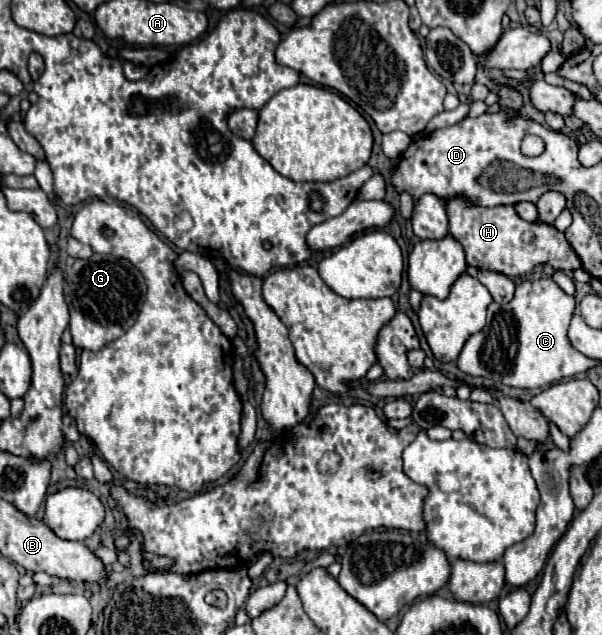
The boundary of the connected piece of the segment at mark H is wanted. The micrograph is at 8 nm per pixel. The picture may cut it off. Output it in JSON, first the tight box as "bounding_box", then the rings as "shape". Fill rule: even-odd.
{"bounding_box":[444,195,580,277],"shape":[[[454,195],[444,201],[444,207],[450,219],[450,233],[464,247],[468,265],[498,271],[508,277],[526,275],[542,263],[560,271],[574,271],[580,267],[580,261],[576,259],[576,253],[572,251],[564,233],[560,233],[554,225],[524,221],[516,213],[514,205],[486,209],[472,203],[466,195]],[[528,233],[532,233],[534,237],[530,239]]]}

